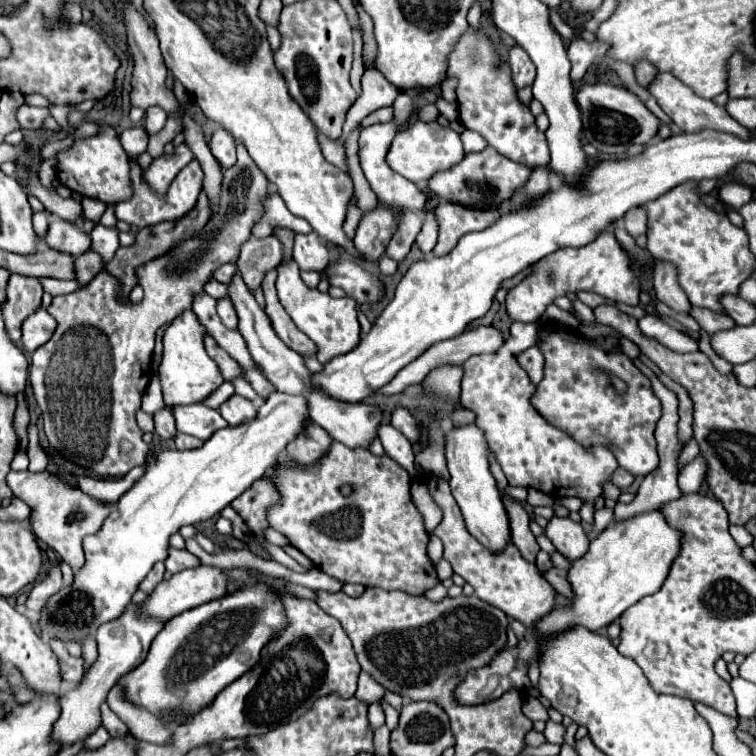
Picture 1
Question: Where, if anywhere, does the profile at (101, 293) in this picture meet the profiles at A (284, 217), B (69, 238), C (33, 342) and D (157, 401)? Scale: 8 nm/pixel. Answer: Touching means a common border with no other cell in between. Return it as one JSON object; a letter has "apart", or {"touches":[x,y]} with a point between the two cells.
{"A":{"touches":[263,211]},"B":"apart","C":{"touches":[52,331]},"D":{"touches":[145,390]}}

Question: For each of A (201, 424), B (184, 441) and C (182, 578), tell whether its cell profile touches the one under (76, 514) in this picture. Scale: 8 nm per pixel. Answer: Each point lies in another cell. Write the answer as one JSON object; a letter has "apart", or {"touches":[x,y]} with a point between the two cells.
{"A":"apart","B":"apart","C":"apart"}

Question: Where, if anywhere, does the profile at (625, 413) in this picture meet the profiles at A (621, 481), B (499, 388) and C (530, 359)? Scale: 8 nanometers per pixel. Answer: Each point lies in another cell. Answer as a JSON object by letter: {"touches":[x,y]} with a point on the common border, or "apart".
{"A":{"touches":[627,470]},"B":{"touches":[567,432]},"C":{"touches":[544,362]}}

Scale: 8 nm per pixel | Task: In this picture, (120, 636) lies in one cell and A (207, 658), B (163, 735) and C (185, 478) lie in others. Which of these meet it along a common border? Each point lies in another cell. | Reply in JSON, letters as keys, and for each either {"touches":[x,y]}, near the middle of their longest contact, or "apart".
{"A":{"touches":[144,657]},"B":{"touches":[108,691]},"C":{"touches":[112,620]}}

